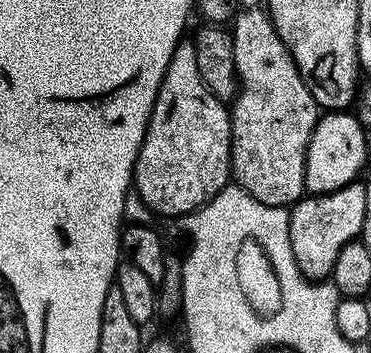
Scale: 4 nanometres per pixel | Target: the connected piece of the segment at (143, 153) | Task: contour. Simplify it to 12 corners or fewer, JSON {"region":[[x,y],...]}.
{"region":[[194,41],[168,62],[132,188],[181,218],[231,183],[230,113]]}

